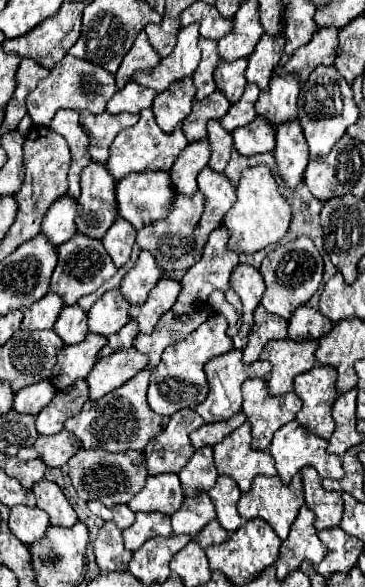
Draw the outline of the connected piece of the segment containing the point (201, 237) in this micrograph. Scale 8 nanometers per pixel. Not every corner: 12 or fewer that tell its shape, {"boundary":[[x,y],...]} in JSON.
{"boundary":[[205,167],[199,191],[205,211],[195,227],[195,261],[225,213],[235,203],[235,187]]}

